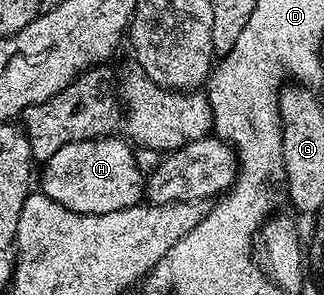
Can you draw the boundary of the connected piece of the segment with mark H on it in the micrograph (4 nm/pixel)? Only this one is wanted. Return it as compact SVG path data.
M115 137L75 141L59 148L42 165L41 192L78 214L101 215L138 205L145 194L145 176L133 158L131 146Z

